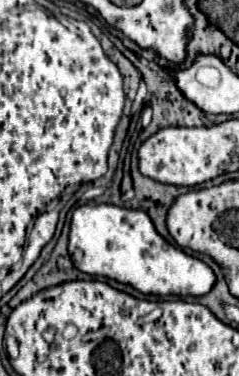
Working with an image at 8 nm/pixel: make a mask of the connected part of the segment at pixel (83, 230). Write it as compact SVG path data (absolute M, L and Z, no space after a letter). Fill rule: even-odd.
M87 203L75 209L69 233L69 255L79 271L127 283L145 295L201 297L207 295L217 281L207 263L169 245L155 231L145 211L125 209L113 203Z

